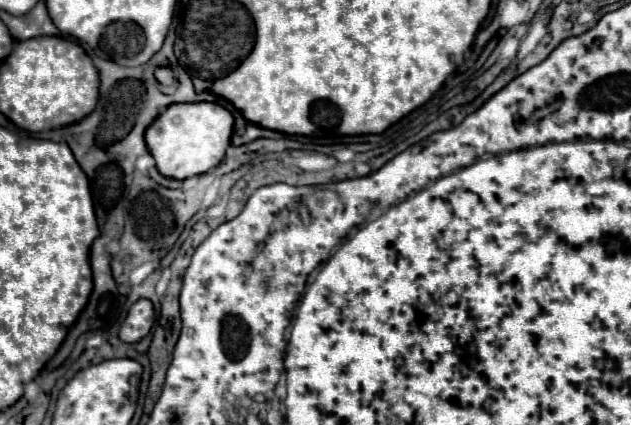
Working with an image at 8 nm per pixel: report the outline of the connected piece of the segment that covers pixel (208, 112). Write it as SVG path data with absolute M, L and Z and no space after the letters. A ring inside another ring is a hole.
M213 102L171 104L145 130L145 142L151 156L157 162L157 170L163 176L185 180L209 172L223 160L225 150L231 144L231 132L233 116L219 104Z

